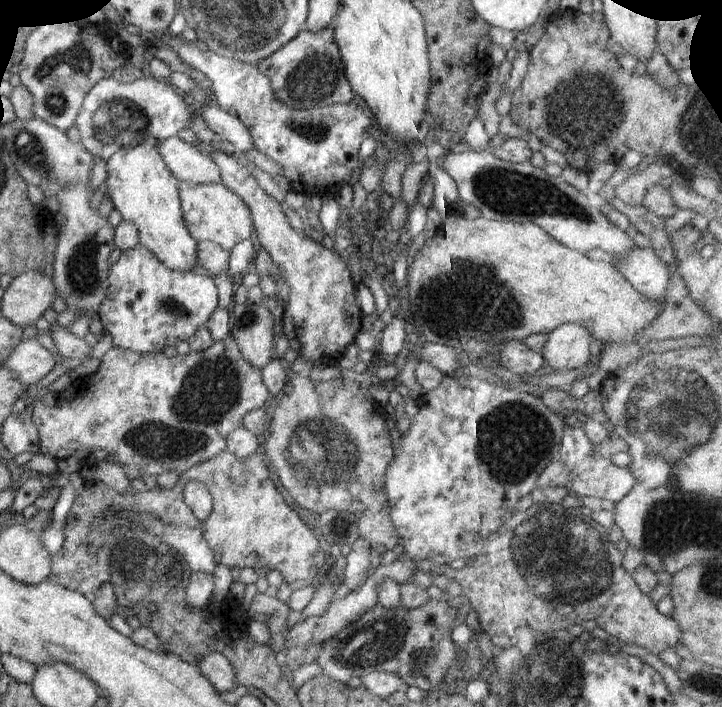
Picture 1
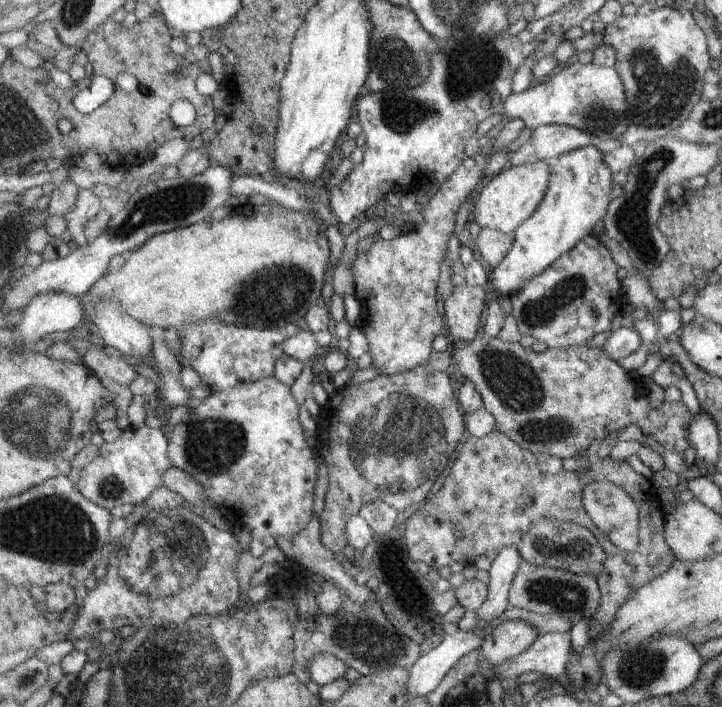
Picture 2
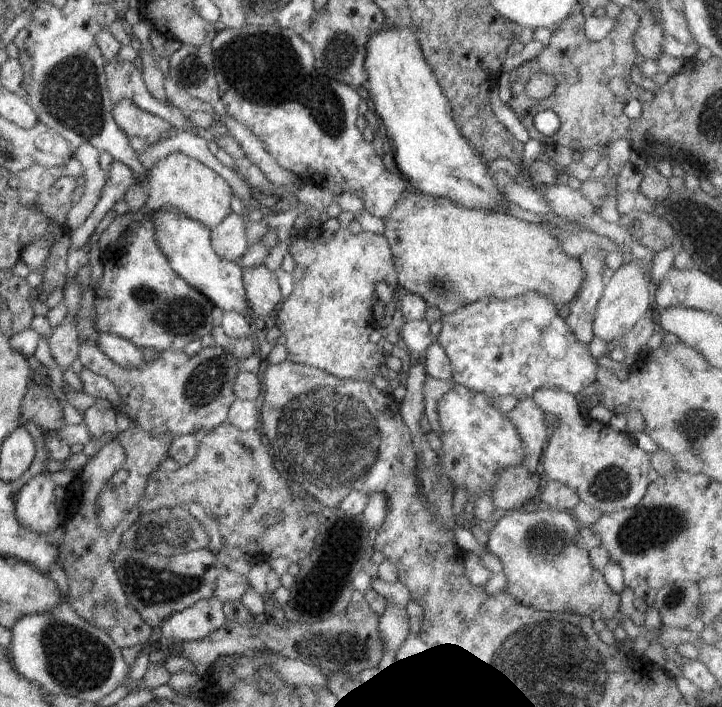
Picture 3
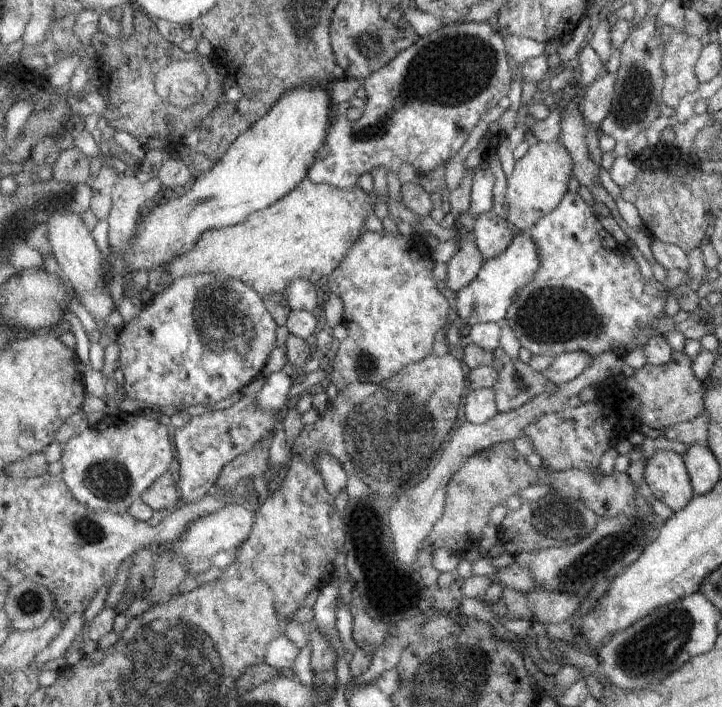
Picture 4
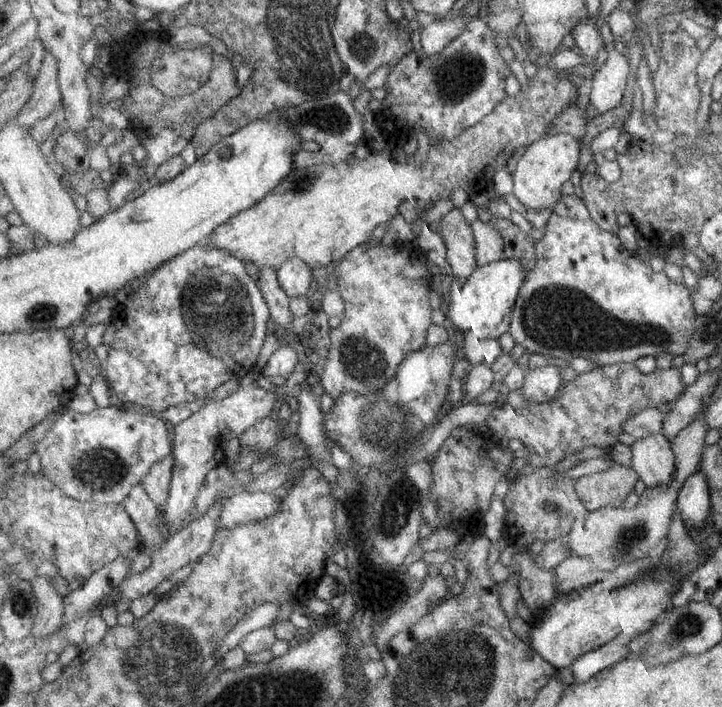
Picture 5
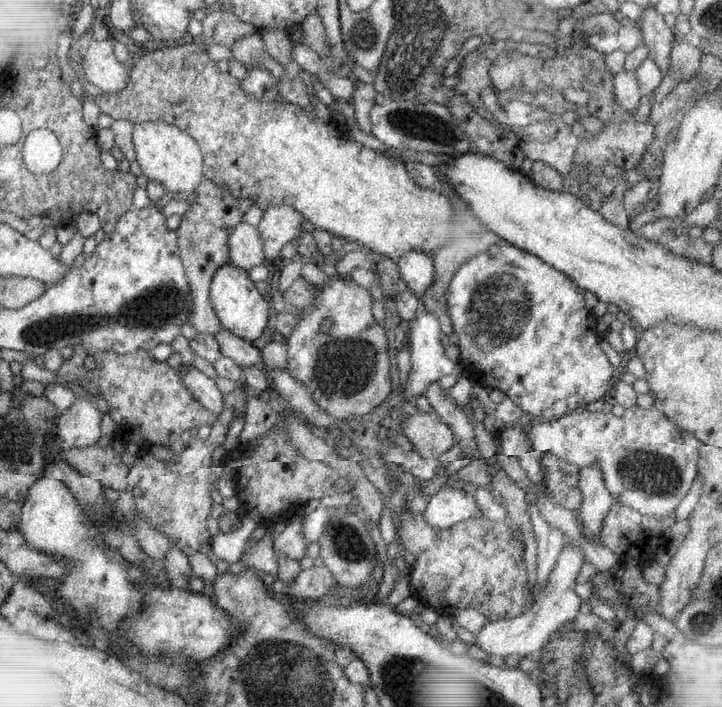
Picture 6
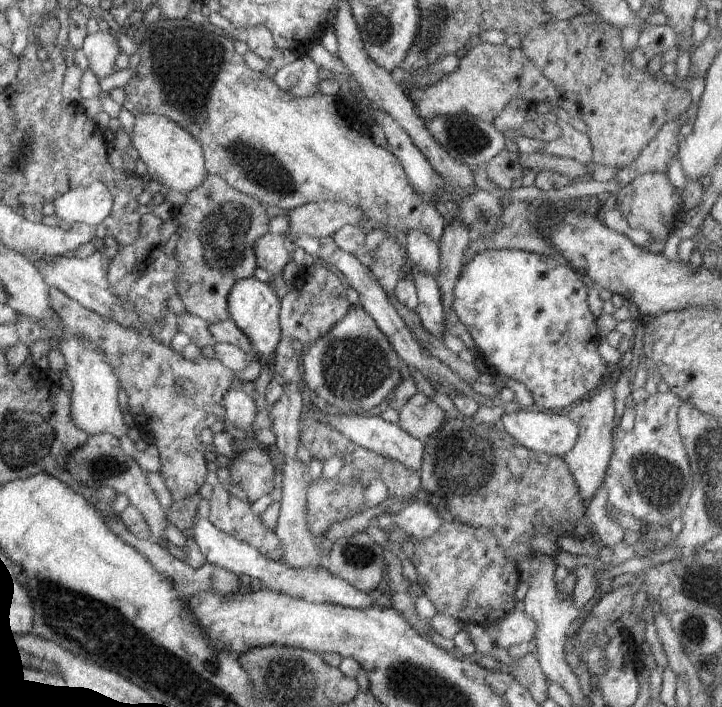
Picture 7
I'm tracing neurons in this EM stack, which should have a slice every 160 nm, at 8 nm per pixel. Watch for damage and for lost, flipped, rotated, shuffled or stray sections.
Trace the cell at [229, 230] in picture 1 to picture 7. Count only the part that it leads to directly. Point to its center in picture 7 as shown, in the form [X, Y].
[173, 156]

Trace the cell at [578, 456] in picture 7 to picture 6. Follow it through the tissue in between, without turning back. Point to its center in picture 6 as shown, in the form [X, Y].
[597, 502]

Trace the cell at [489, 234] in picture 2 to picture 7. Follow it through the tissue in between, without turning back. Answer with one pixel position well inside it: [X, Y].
[273, 253]

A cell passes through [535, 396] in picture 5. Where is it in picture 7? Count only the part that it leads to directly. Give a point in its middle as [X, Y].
[240, 409]

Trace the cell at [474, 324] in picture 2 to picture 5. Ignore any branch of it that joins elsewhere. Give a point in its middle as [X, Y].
[457, 233]

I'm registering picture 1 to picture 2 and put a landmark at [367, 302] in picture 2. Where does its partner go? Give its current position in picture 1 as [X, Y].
[356, 309]

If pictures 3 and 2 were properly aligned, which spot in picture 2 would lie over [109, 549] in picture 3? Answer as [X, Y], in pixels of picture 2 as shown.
[612, 549]

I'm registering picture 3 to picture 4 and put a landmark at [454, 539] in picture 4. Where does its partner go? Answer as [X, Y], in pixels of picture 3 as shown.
[267, 539]

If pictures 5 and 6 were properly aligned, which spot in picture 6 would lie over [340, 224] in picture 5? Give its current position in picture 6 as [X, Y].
[371, 230]

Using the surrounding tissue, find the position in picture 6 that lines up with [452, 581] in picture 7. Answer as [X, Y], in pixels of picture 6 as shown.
[459, 581]

